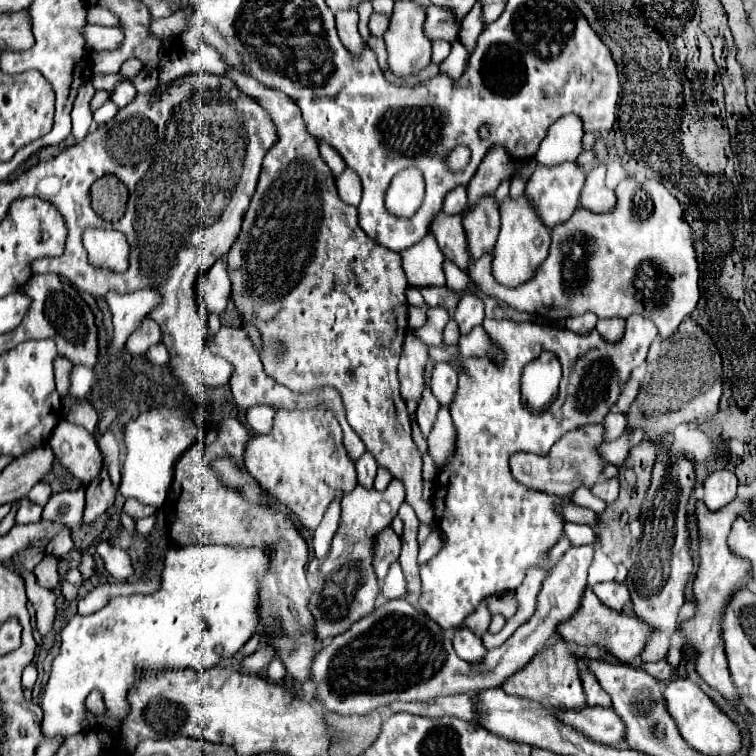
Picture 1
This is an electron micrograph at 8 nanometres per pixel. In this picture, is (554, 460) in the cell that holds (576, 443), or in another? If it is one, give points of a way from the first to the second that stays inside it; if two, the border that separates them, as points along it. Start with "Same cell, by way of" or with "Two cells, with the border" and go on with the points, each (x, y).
Same cell, by way of (562, 446)

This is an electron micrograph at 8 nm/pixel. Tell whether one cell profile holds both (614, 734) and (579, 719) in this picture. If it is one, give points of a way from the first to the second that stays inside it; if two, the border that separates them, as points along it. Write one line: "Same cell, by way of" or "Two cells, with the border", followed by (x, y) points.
Same cell, by way of (591, 729)

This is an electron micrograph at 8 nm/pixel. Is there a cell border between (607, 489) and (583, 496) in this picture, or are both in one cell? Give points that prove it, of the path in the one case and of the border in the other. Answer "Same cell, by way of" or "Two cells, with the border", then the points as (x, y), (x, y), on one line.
Two cells, with the border (591, 489), (592, 494), (594, 494), (594, 496), (602, 498), (602, 500), (604, 500), (604, 502), (607, 502), (609, 505)

